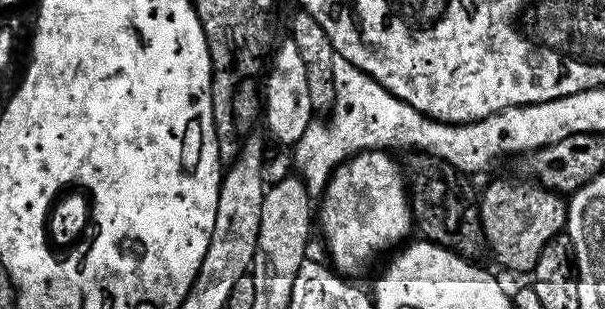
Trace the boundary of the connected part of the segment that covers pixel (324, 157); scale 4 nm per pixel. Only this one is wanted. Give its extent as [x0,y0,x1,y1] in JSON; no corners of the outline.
[292,57,578,200]

